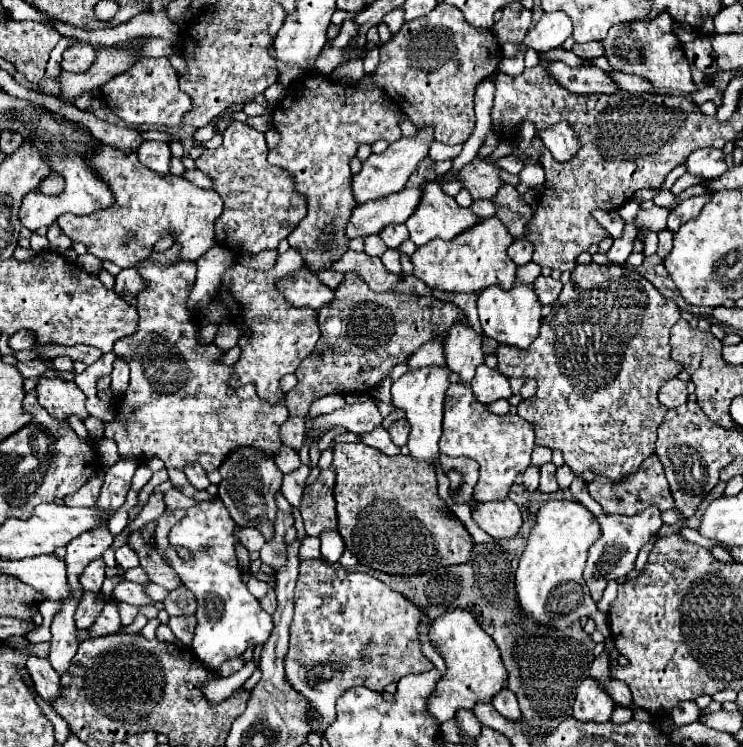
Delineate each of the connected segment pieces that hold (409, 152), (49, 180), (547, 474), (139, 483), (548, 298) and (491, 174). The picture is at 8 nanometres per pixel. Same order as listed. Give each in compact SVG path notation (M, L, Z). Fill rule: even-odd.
M418 130L414 138L400 138L394 144L388 146L382 154L370 154L366 162L362 162L362 170L354 174L352 178L352 194L357 203L364 204L369 200L378 200L384 196L390 196L394 192L400 192L405 188L410 174L416 170L418 162L428 156L428 146L434 140L432 130Z
M54 172L54 174L48 174L40 184L38 184L38 190L46 196L54 196L54 194L60 194L64 192L64 178Z
M546 462L542 468L540 468L540 492L544 494L556 494L560 490L558 482L556 482L556 466L552 462Z
M140 464L138 470L136 470L136 474L134 474L134 478L132 478L132 490L140 492L142 486L150 480L150 476L152 476L152 470L146 464Z
M538 276L534 280L534 290L536 290L542 304L552 304L562 290L562 282L552 276Z
M474 158L470 164L466 164L458 172L458 180L472 194L474 200L478 200L478 198L490 200L502 184L496 168L484 160L478 160L478 158Z

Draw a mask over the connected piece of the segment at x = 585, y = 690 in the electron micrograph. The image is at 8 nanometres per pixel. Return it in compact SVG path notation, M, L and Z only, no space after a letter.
M586 678L578 690L574 700L574 716L578 720L592 720L592 722L608 722L612 712L616 708L616 702L604 688L600 688L596 678Z

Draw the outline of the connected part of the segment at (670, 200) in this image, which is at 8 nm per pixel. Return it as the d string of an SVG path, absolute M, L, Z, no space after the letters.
M670 190L660 192L660 194L654 198L654 204L658 204L658 206L664 206L664 208L672 210L672 208L676 206L676 196L674 196Z

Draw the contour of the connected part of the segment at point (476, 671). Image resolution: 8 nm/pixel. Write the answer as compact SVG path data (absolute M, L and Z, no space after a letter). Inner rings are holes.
M454 608L438 616L428 632L434 650L444 658L448 672L438 680L434 694L426 702L428 714L438 722L452 720L458 708L472 708L476 702L490 702L490 698L506 686L508 674L502 664L496 642L480 628L476 618L464 610Z

